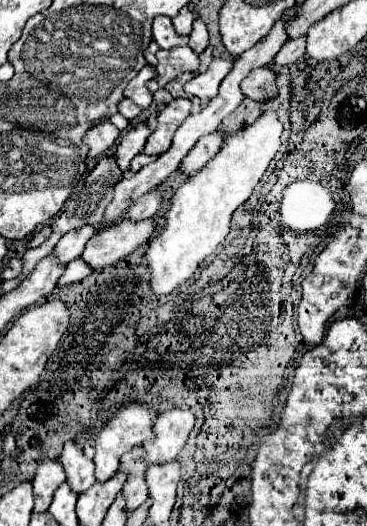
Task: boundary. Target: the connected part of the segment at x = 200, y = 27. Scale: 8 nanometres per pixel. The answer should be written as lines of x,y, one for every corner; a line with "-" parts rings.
197,18
193,22
193,30
189,34
189,46
199,54
203,52
207,46
209,46
209,36
207,36
207,28
205,28
205,22
201,18

